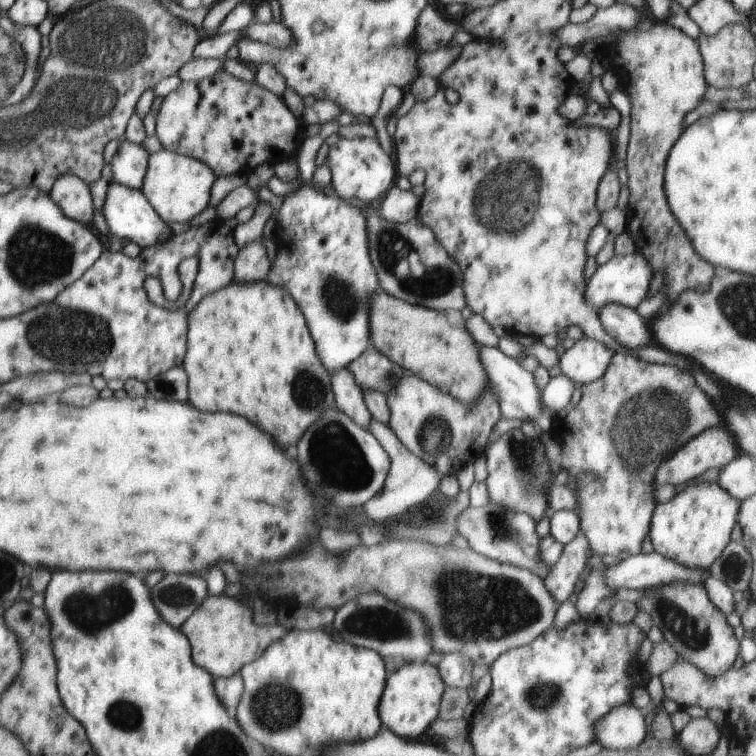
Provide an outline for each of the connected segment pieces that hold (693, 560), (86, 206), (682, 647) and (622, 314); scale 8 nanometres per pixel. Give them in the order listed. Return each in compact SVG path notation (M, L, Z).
M705 482L676 492L666 504L657 503L649 532L655 552L688 568L708 570L730 544L738 504L729 491L716 482Z
M72 173L64 174L54 184L51 195L70 218L86 224L94 222L97 202L94 202L91 184L86 180Z
M676 581L659 588L651 587L635 606L652 618L666 642L672 644L672 648L682 658L697 666L707 677L726 673L738 658L738 640L734 636L734 630L728 626L724 614L709 597L703 583Z
M606 304L597 311L597 315L607 334L628 350L642 350L644 346L654 343L650 325L634 308Z

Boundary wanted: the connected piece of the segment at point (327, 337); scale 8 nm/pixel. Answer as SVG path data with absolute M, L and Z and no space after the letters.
M307 185L298 187L295 193L286 196L278 210L276 222L284 234L286 250L276 249L267 282L272 286L278 284L290 292L306 318L316 354L331 376L336 370L357 361L371 344L370 296L379 289L380 279L370 258L369 226L366 226L365 214L364 209L355 208L337 196L326 196Z

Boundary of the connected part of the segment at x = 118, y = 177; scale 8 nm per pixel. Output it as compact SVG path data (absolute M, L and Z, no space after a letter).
M128 138L120 140L120 147L112 161L114 180L142 190L149 174L151 152L143 144L130 142Z

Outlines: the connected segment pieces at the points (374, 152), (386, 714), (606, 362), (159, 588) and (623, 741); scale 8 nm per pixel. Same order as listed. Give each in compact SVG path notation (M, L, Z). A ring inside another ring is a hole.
M375 137L341 139L329 146L329 153L325 162L332 172L332 186L340 198L358 198L370 204L374 200L382 199L388 188L395 186L394 176L396 168L388 154L384 152Z
M425 660L397 667L388 676L386 688L384 688L378 705L382 724L396 736L402 736L404 739L417 740L420 738L438 716L440 698L444 692L444 680L440 678L442 678L441 672L436 670L436 666L428 664Z
M582 337L572 348L562 352L559 359L561 374L574 384L586 385L597 381L606 373L614 354L605 343Z
M168 574L160 584L152 588L154 602L166 622L181 629L206 597L208 588L203 575Z
M622 704L594 726L594 736L602 748L630 750L642 744L648 734L646 718L640 709L631 704Z

